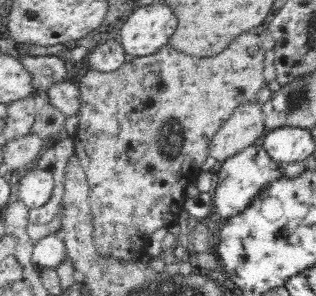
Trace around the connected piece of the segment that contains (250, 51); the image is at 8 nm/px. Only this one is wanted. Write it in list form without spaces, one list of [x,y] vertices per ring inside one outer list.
[[[256,32],[253,34],[241,34],[237,36],[231,44],[228,44],[223,52],[215,56],[205,58],[193,58],[189,54],[183,54],[175,50],[168,44],[160,48],[157,52],[147,56],[139,56],[128,58],[126,63],[111,72],[99,72],[95,69],[87,68],[76,80],[79,80],[80,104],[78,112],[77,137],[74,139],[75,153],[81,161],[81,165],[85,169],[89,187],[90,209],[92,210],[93,219],[93,242],[96,244],[96,251],[99,256],[112,256],[120,260],[120,262],[131,262],[131,260],[140,260],[147,253],[147,246],[151,242],[151,235],[157,230],[164,227],[169,227],[176,223],[177,215],[184,208],[185,189],[187,186],[195,182],[199,173],[202,171],[206,158],[208,157],[208,144],[212,140],[212,136],[221,128],[229,116],[239,104],[247,103],[254,100],[261,88],[266,86],[266,81],[263,76],[263,60],[265,60],[265,49]]]

